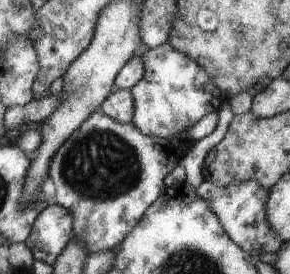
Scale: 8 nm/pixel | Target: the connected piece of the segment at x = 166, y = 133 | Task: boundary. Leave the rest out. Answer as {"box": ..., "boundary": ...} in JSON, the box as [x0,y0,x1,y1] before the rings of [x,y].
{"box":[130,42,223,139],"boundary":[[[168,42],[146,51],[141,60],[144,64],[143,76],[130,88],[134,97],[131,124],[144,135],[167,139],[196,125],[206,114],[217,110],[222,104],[223,96],[207,71]]]}

